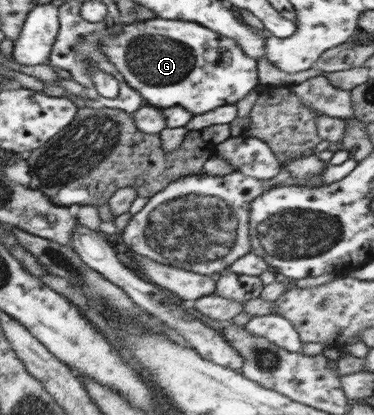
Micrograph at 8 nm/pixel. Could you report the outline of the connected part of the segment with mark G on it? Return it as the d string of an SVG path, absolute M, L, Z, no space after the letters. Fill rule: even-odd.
M155 17L133 24L125 24L119 32L104 38L100 42L101 52L115 65L125 82L141 93L145 104L164 110L173 106L182 106L191 114L205 114L221 105L231 105L247 96L259 83L257 61L244 54L236 40L209 30L205 25L186 20L163 20ZM207 50L217 50L219 60L207 62Z

